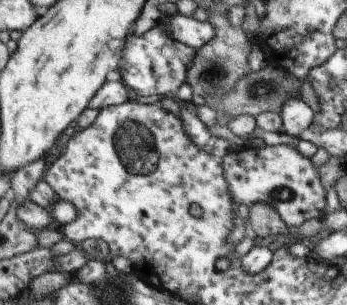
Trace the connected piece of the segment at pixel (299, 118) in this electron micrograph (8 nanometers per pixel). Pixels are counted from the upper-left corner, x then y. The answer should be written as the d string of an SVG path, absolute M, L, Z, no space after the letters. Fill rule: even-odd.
M294 97L294 99L286 101L281 116L284 131L294 137L300 137L306 129L313 125L315 110L307 98Z

